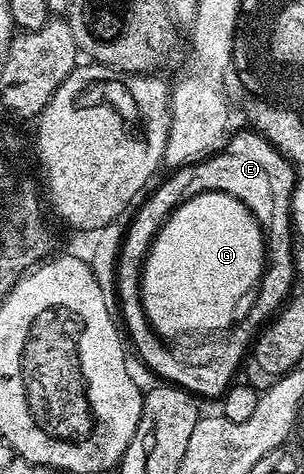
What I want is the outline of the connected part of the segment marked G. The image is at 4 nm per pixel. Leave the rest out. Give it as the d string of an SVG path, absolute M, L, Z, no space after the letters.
M207 191L185 200L161 227L141 272L141 304L158 335L197 337L228 330L231 310L244 292L256 287L265 266L265 240L254 215L237 198Z

